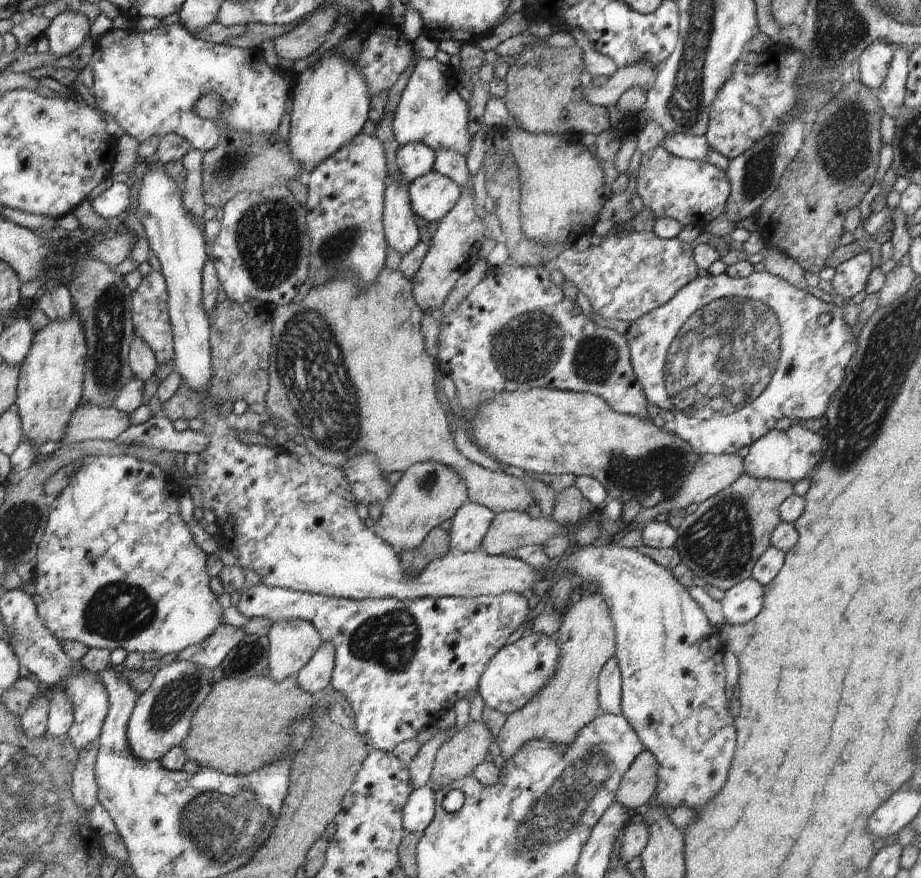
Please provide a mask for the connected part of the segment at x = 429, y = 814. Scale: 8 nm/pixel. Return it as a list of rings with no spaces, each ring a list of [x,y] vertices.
[[[431,785],[413,789],[402,810],[402,826],[406,833],[420,835],[435,814],[435,792]]]

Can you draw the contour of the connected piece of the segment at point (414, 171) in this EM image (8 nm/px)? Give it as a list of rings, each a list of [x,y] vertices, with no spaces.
[[[420,142],[404,144],[396,154],[396,165],[409,183],[431,172],[434,162],[436,162],[435,152]]]

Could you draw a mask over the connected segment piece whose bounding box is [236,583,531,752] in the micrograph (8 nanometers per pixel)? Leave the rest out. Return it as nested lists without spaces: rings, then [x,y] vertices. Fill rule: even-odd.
[[[262,583],[256,586],[249,586],[241,592],[240,602],[236,606],[238,612],[247,617],[268,618],[273,623],[301,619],[310,622],[320,634],[323,642],[330,642],[334,646],[334,671],[332,672],[330,689],[340,691],[348,700],[350,708],[354,714],[354,720],[357,731],[366,745],[374,747],[374,749],[383,752],[393,752],[394,747],[398,746],[405,740],[417,740],[421,736],[425,736],[434,728],[434,718],[444,710],[451,710],[454,704],[461,699],[471,701],[479,692],[479,680],[482,673],[486,669],[488,662],[496,656],[506,644],[509,636],[513,634],[519,626],[529,620],[531,610],[528,607],[528,599],[521,594],[507,593],[500,595],[485,595],[480,597],[461,598],[461,597],[439,597],[439,598],[414,598],[414,600],[396,600],[396,598],[382,599],[363,599],[353,600],[341,597],[324,597],[323,595],[313,593],[302,593],[300,591],[292,591],[283,587],[268,587]]]

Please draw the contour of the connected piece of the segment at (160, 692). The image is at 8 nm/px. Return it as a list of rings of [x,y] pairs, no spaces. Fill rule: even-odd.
[[[186,660],[173,661],[168,666],[162,666],[154,675],[150,687],[138,696],[128,720],[126,738],[134,758],[140,758],[144,762],[160,761],[164,754],[178,747],[188,737],[190,720],[211,689],[212,670],[208,668]]]

